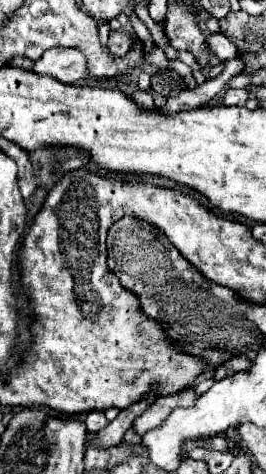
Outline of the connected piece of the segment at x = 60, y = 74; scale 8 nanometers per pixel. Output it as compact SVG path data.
M54 47L48 49L32 67L38 75L50 75L62 83L76 83L88 77L88 65L82 51L76 47Z

